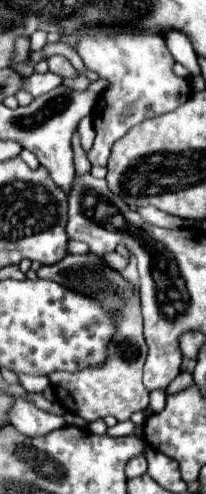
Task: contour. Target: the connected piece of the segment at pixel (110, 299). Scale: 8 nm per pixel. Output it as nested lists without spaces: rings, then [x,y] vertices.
[[[93,252],[85,256],[67,254],[61,262],[51,266],[41,266],[37,270],[37,276],[43,280],[55,280],[59,284],[65,284],[65,288],[73,288],[77,292],[83,292],[87,296],[95,296],[101,300],[101,304],[115,312],[115,324],[119,324],[119,334],[115,340],[111,340],[107,364],[103,368],[85,368],[83,372],[53,372],[49,376],[55,400],[65,408],[65,412],[77,414],[87,422],[93,422],[97,418],[115,416],[117,422],[129,420],[129,416],[137,410],[145,410],[149,406],[149,390],[143,386],[143,364],[147,358],[147,344],[143,338],[143,318],[141,318],[141,306],[139,296],[133,294],[131,286],[121,278],[119,272],[111,270],[101,256],[95,256]]]

